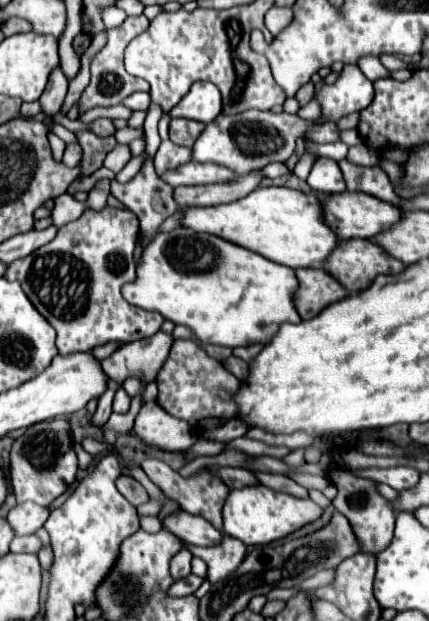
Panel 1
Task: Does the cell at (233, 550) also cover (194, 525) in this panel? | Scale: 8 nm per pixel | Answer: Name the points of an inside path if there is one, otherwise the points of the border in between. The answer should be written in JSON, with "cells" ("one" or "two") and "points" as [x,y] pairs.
{"cells":"two","points":[[181,541],[185,541],[189,545],[195,545],[196,547],[213,547],[218,546],[222,542],[222,539],[224,539],[224,535]]}

